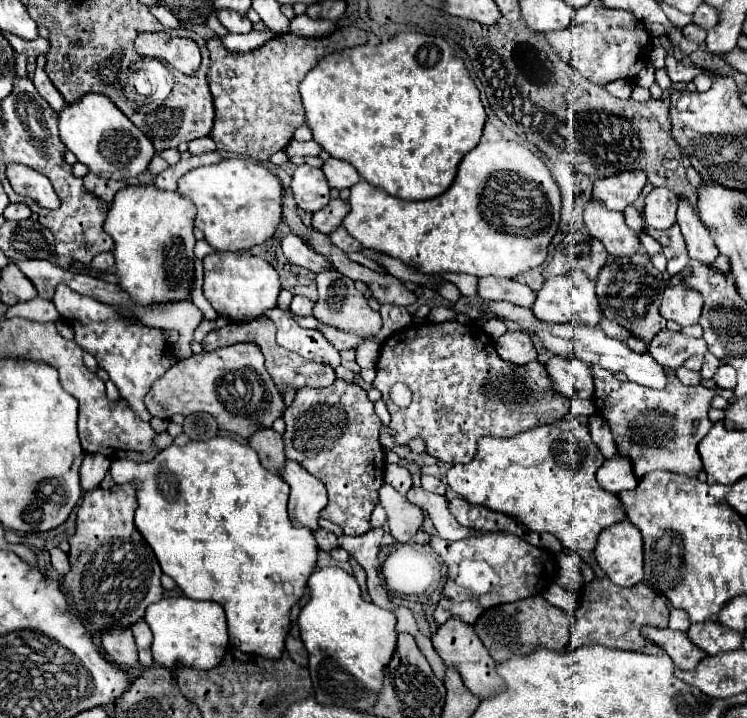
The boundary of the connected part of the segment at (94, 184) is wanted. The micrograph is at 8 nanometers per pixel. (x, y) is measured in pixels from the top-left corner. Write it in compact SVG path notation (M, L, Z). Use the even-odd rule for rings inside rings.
M87 174L87 176L83 178L83 184L85 184L85 188L87 188L89 192L93 192L93 194L95 194L99 200L103 200L107 206L111 206L113 196L115 196L121 188L129 186L127 182L105 180L105 178L99 178L99 176L95 176L95 174Z

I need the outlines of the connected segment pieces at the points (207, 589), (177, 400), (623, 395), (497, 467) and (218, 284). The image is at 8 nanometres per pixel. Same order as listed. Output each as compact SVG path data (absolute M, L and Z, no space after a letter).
M217 436L205 442L187 442L185 446L167 446L165 450L161 450L153 460L149 462L129 462L129 460L115 460L111 464L111 476L115 480L115 484L135 484L137 488L137 512L135 512L135 526L141 532L141 536L147 540L147 544L153 548L161 570L171 576L177 586L181 588L181 592L193 600L213 600L219 602L227 614L227 630L229 630L229 642L233 648L241 650L241 652L253 652L253 654L261 654L267 658L277 658L281 656L283 648L285 648L285 636L289 632L289 610L291 606L301 598L307 578L311 576L315 562L317 562L317 542L313 538L313 532L309 528L295 528L289 522L287 516L287 498L289 498L289 484L277 476L277 474L269 474L269 470L265 470L257 458L257 452L253 452L249 446L243 446L227 436Z
M235 344L179 360L145 394L145 406L151 416L165 420L173 414L207 412L215 416L221 430L235 432L241 438L251 438L257 430L269 428L285 410L285 402L265 370L263 354L255 344Z
M591 366L591 370L595 378L595 408L609 422L619 454L633 460L633 470L639 478L653 470L669 470L695 478L703 470L697 444L713 426L707 418L709 402L715 396L723 396L731 402L731 388L713 390L703 386L683 386L668 367L665 367L668 383L662 390L635 382L619 382L611 372L601 370L599 366Z
M577 418L557 420L553 424L535 426L519 432L513 438L483 436L477 440L477 454L469 464L455 464L447 472L449 486L467 502L481 504L489 510L521 518L529 530L549 532L559 538L571 550L593 552L597 536L603 528L625 520L625 512L619 506L619 498L609 494L597 480L595 472L605 462L603 454L593 446L589 430Z
M213 252L203 258L203 268L203 294L219 316L233 322L249 322L263 316L267 310L277 308L277 296L281 292L279 274L263 258L251 256L249 252Z

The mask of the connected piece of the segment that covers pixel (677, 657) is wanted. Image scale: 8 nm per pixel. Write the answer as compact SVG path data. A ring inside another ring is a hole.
M643 626L641 634L651 642L655 642L657 646L661 646L671 656L675 666L681 670L693 670L693 666L697 666L697 662L705 658L705 650L689 642L689 636L685 632L671 630L671 628L661 630L653 626Z

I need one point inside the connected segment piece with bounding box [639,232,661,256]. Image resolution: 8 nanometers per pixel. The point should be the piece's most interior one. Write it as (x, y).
(651, 247)

